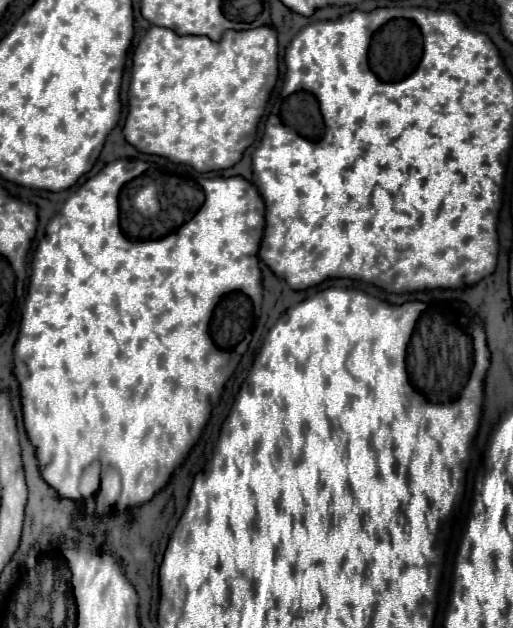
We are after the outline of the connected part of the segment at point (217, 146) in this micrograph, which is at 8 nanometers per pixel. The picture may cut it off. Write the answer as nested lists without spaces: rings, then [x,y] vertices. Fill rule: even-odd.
[[[152,26],[134,50],[132,80],[128,92],[130,112],[124,124],[124,136],[140,152],[166,156],[170,160],[176,160],[178,164],[190,164],[198,172],[226,170],[234,166],[242,158],[244,150],[252,144],[256,126],[264,114],[276,80],[278,32],[272,26],[260,26],[252,30],[226,30],[218,42],[200,36],[178,36],[170,28]]]

